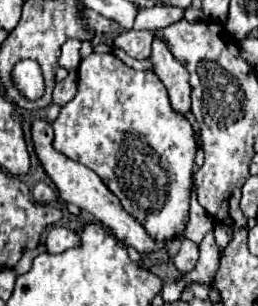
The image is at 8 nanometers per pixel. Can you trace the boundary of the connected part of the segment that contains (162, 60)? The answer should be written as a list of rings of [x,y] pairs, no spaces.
[[[154,38],[150,58],[154,62],[154,74],[160,78],[160,82],[168,90],[174,112],[186,116],[190,112],[190,84],[188,84],[186,68],[178,60],[174,60],[166,44],[158,38]]]

